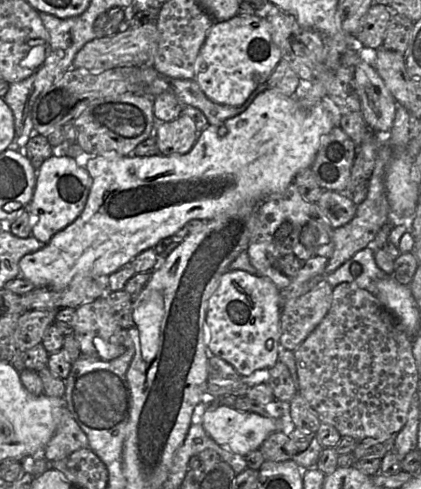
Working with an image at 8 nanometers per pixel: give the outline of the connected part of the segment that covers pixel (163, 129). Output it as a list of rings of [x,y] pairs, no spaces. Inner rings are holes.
[[[184,114],[159,125],[155,130],[159,155],[186,154],[196,143],[198,135],[194,122]]]

